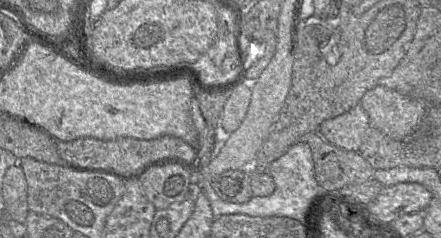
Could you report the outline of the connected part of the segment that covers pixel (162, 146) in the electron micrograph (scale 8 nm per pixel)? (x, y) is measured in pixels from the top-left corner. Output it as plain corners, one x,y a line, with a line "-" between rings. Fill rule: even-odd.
163,136
156,139
135,139
131,137
114,140
99,140
90,137
78,138
73,141
56,141
56,148
60,158
66,165
90,167
107,167
121,174
139,172
148,163
166,157
180,157
194,166
200,166
199,150
185,141
172,136

